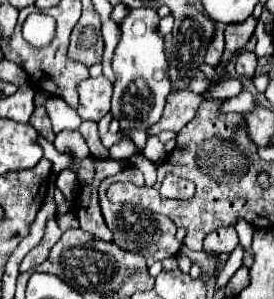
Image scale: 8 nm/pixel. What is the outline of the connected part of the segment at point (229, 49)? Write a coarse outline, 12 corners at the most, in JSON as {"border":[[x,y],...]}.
{"border":[[250,16],[242,24],[230,24],[224,32],[226,52],[230,54],[242,50],[250,40],[256,26],[256,18]]}

